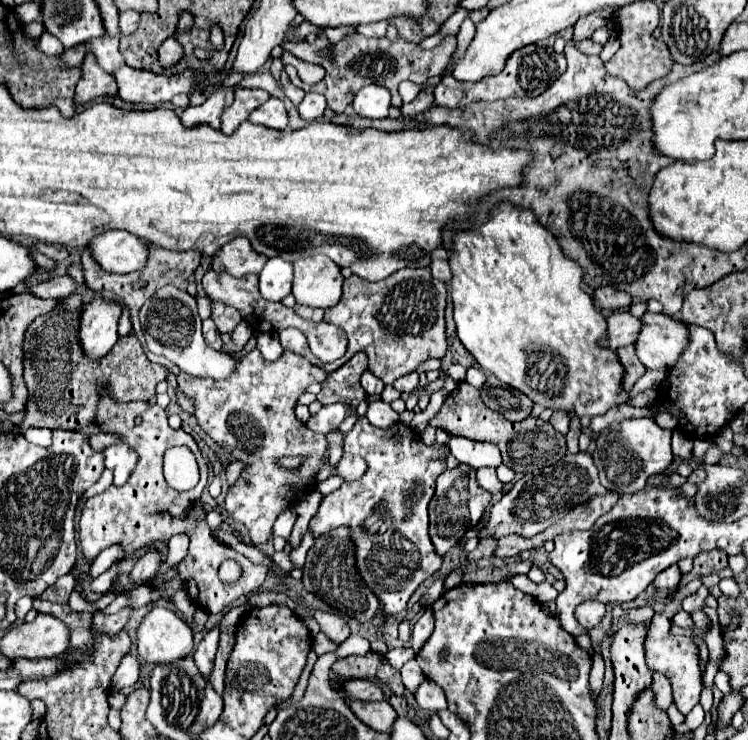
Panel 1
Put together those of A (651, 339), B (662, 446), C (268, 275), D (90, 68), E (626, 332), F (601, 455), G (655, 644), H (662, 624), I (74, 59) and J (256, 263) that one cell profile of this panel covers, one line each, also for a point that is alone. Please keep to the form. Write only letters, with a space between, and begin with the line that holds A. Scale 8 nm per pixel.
A
B F
C
D
E
G H
I
J

